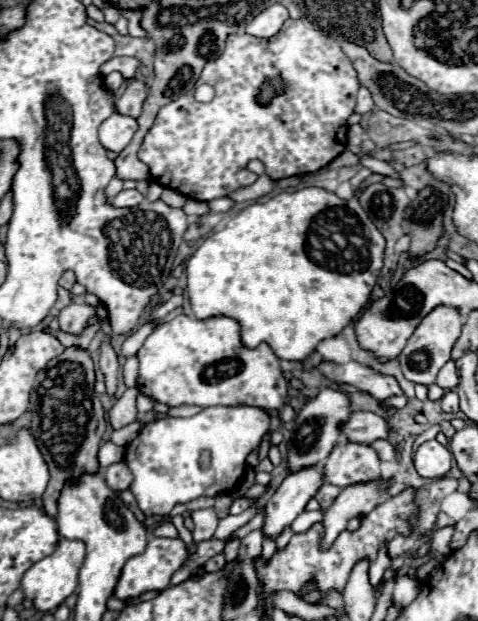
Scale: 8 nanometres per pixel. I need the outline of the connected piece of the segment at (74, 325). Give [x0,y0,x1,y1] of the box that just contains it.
[59,303,95,333]

